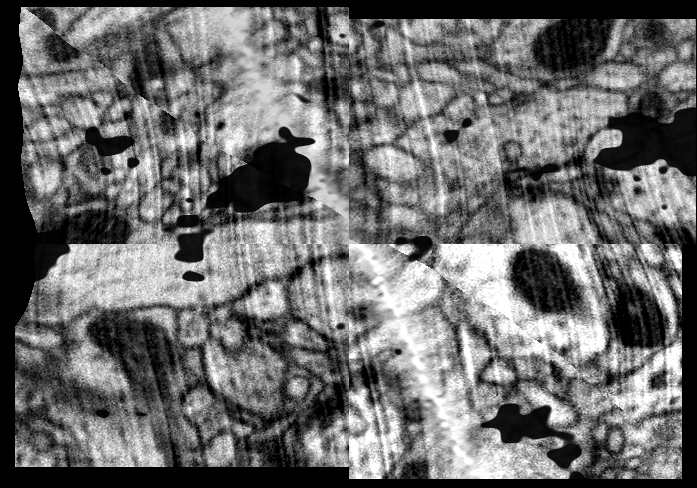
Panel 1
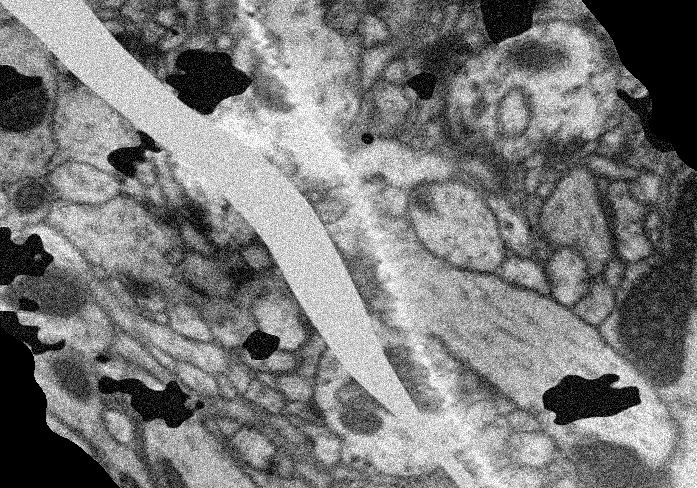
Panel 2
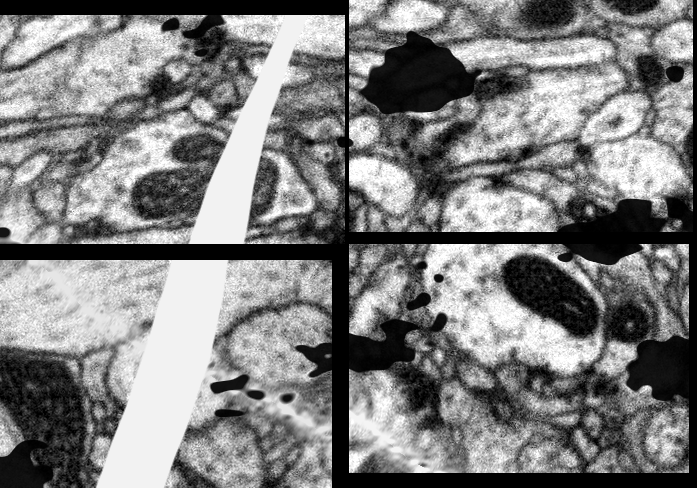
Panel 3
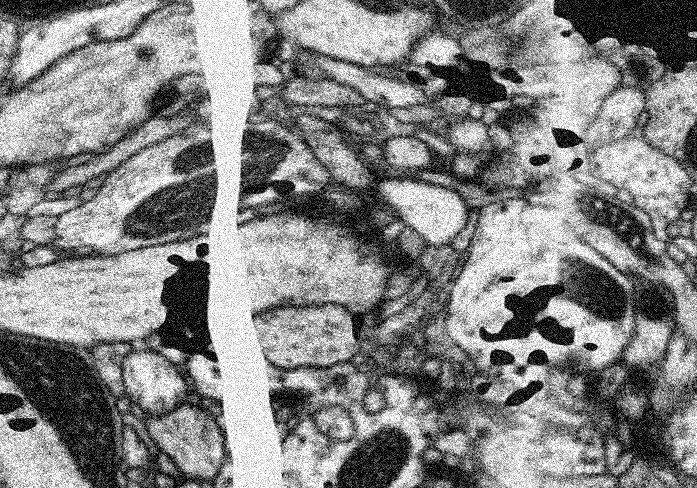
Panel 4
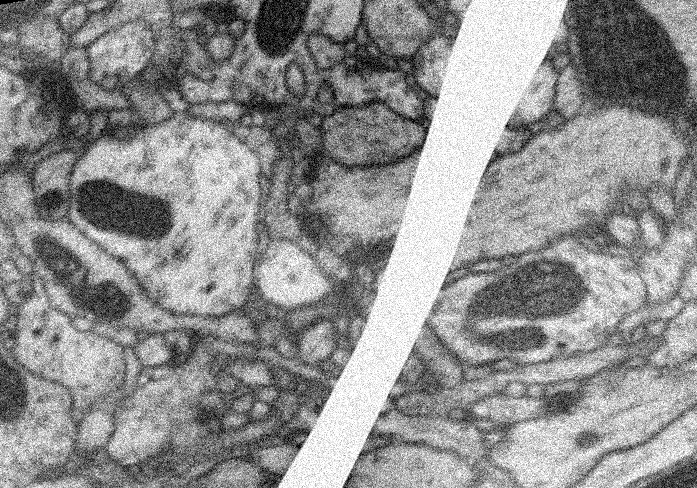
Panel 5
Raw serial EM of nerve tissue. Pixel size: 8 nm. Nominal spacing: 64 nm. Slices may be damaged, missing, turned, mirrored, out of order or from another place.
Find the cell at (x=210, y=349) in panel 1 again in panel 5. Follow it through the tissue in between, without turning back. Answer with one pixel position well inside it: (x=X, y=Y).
(x=395, y=21)

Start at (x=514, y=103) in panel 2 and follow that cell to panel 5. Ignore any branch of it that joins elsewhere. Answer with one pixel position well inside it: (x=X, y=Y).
(x=325, y=53)

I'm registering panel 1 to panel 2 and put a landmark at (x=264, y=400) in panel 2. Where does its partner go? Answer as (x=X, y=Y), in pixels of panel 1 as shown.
(x=358, y=89)

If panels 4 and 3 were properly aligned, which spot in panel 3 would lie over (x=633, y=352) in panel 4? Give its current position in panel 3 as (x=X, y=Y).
(x=605, y=367)

